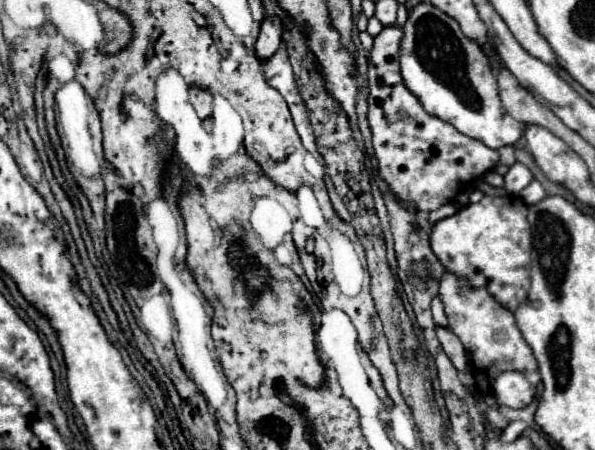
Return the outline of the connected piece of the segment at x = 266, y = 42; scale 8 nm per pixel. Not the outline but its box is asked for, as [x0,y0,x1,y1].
[256,16,282,58]

